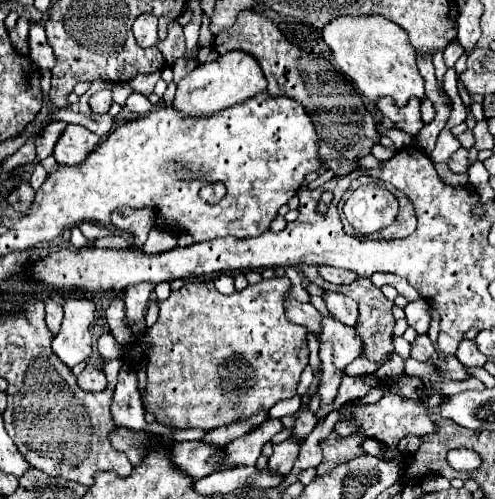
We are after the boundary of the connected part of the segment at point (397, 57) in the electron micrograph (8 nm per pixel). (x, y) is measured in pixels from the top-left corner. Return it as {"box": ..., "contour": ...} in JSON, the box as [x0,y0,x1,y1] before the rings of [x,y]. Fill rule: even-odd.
{"box":[321,16,423,106],"contour":[[[339,16],[333,18],[321,30],[325,44],[333,52],[337,68],[347,74],[357,90],[369,100],[391,96],[397,106],[405,106],[411,96],[423,98],[423,78],[415,64],[415,48],[407,40],[407,32],[401,30],[385,16]]]}

